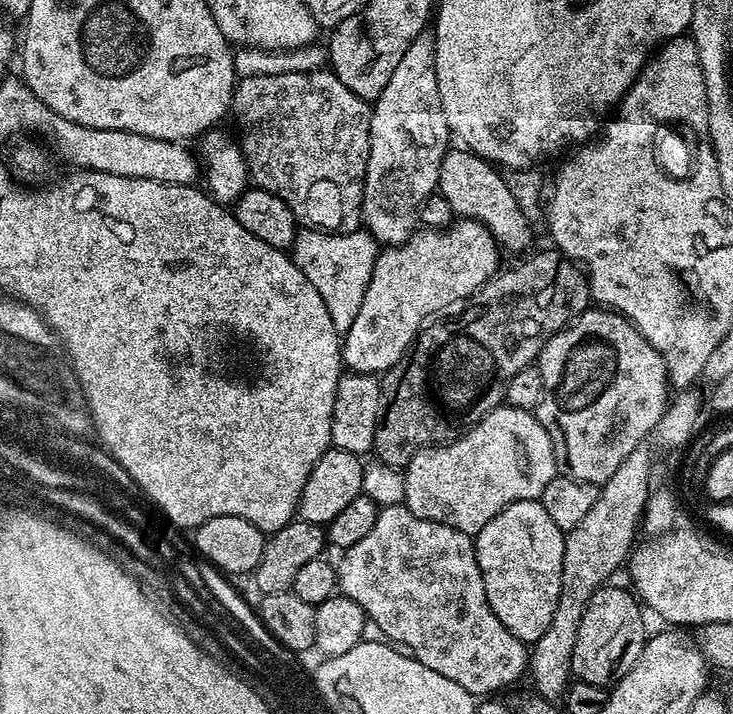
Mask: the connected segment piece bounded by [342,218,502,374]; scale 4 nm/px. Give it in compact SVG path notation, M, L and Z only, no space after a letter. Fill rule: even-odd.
M465 218L453 219L452 223L444 228L425 227L413 232L405 244L385 247L374 262L366 294L362 294L358 318L354 318L354 326L350 326L350 330L343 333L343 367L349 372L389 372L395 364L404 359L421 328L440 314L435 312L440 312L451 304L459 305L467 301L490 277L496 275L501 267L500 255L502 249L490 234L489 228L482 221Z

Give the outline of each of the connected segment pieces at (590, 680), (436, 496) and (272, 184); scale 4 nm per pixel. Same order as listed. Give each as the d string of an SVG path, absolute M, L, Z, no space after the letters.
M612 587L599 588L594 598L590 598L586 614L582 614L582 626L578 626L572 655L573 677L581 684L593 684L602 689L615 686L630 666L638 662L638 654L642 654L646 639L641 601L627 587Z
M501 406L473 424L472 429L457 440L448 444L433 444L431 448L423 448L418 454L414 454L414 458L410 458L403 469L403 474L406 482L405 507L418 518L444 523L454 530L475 537L482 526L486 526L490 518L506 510L506 506L523 500L539 500L542 490L546 490L546 486L550 486L552 479L558 475L558 461L550 442L550 434L532 412Z
M331 70L258 74L254 77L243 77L237 83L236 92L232 96L230 112L233 117L236 115L236 128L240 131L238 143L244 152L244 161L248 163L248 174L254 181L255 187L265 188L270 194L282 198L282 202L286 202L286 206L290 206L290 210L295 214L297 221L303 222L305 225L315 226L326 232L355 232L361 227L364 210L364 179L368 165L370 122L372 121L369 101L358 98L358 94L346 90L346 86L342 86L342 82L338 82L338 78Z

